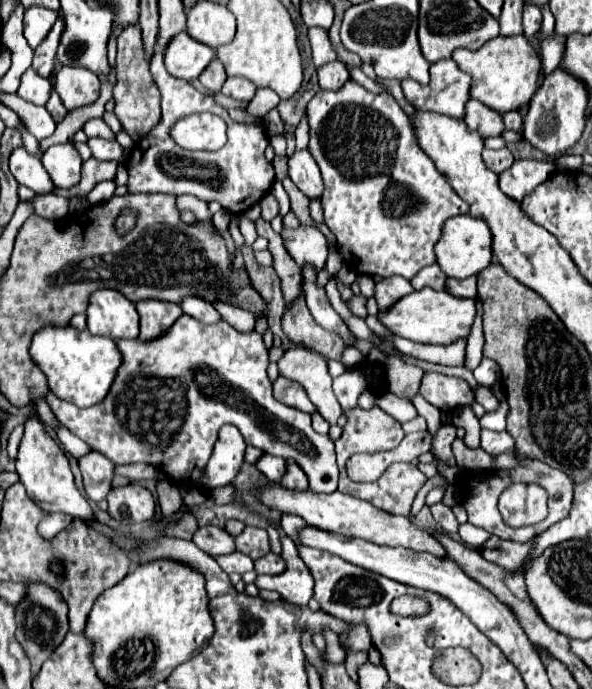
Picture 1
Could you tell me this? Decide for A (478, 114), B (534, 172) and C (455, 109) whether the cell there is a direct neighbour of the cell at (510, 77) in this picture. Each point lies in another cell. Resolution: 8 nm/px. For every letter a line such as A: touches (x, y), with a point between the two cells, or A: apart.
A: touches (487, 105)
B: apart
C: touches (467, 72)

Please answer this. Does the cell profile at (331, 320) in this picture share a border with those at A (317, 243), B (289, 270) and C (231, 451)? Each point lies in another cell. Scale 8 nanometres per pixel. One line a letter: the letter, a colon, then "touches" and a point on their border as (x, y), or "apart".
A: touches (311, 266)
B: touches (301, 280)
C: apart

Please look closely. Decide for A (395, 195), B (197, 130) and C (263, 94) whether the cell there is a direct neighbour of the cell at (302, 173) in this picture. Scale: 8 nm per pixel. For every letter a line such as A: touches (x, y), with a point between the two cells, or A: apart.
A: touches (319, 170)
B: apart
C: apart

